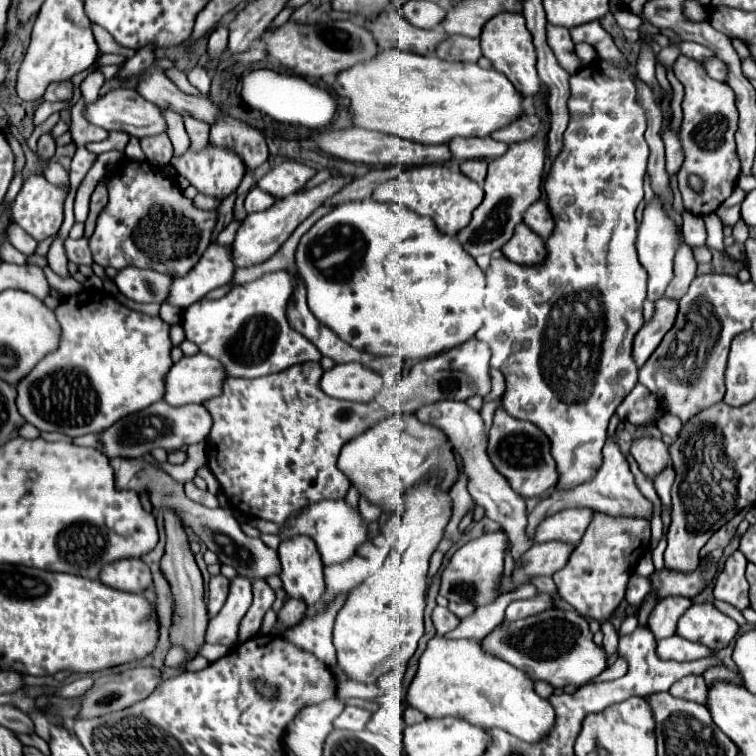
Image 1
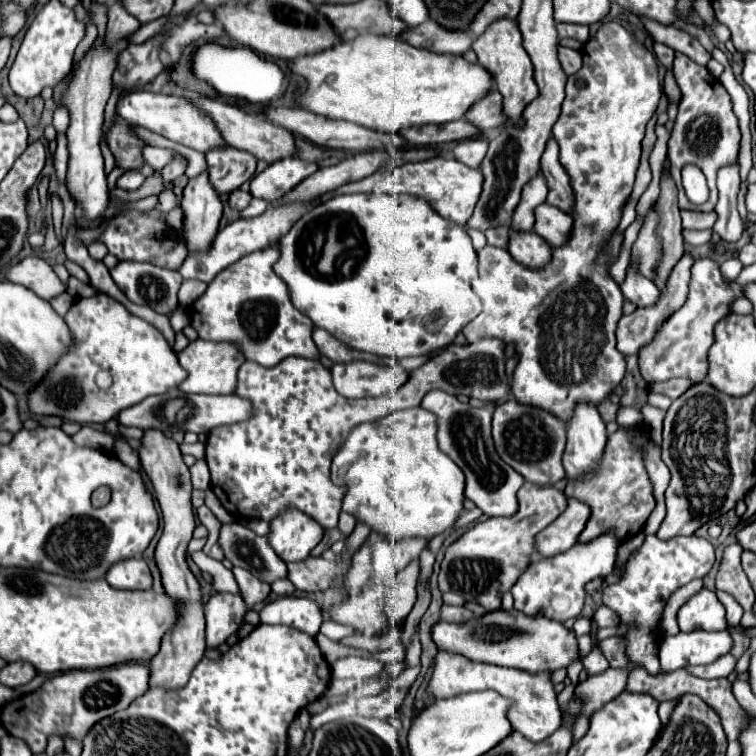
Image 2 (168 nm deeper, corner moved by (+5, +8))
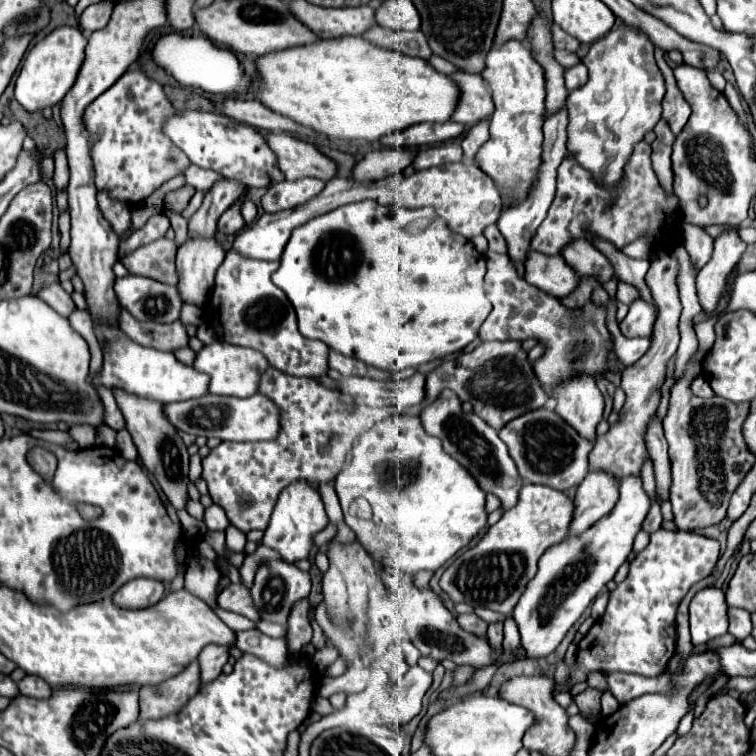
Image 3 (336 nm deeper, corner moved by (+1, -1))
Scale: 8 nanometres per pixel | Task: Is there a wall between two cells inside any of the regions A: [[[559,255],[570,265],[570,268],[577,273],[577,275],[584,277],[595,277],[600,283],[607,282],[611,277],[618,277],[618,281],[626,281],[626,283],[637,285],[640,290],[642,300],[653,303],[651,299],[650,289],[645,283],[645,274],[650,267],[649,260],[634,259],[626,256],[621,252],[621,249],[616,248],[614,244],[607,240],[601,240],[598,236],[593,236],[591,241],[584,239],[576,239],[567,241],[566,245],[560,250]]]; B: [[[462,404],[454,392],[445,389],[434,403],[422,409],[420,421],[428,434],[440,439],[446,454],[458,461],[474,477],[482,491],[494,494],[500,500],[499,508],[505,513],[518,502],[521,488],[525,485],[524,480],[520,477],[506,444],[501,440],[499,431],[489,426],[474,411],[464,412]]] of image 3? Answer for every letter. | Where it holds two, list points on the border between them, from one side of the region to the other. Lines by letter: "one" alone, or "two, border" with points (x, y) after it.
A: two, border (591, 241), (607, 257), (615, 273)
B: one

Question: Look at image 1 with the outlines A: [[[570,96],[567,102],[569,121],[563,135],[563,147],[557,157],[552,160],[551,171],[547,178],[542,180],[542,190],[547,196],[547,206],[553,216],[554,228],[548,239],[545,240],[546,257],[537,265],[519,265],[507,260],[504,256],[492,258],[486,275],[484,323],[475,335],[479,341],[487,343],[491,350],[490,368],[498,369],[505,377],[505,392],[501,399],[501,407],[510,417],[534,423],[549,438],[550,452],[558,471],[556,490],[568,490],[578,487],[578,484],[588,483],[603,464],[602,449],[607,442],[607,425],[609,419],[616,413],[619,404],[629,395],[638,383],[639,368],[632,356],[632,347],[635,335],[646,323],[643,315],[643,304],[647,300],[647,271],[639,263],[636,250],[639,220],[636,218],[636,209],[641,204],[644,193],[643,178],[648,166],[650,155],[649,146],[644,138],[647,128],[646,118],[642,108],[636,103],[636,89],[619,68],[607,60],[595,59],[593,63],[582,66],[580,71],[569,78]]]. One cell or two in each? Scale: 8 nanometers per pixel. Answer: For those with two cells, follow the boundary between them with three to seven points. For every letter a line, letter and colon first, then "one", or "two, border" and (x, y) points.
A: one

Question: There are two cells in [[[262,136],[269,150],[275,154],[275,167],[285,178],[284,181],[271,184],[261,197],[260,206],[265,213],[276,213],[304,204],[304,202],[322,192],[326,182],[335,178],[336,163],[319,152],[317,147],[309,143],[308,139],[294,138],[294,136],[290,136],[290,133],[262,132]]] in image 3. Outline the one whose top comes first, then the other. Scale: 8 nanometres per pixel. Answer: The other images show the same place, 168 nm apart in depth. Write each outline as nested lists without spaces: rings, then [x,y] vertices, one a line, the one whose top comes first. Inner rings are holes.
[[[263,133],[267,147],[275,154],[275,167],[285,180],[303,177],[330,181],[337,172],[336,163],[317,150],[306,138],[294,138],[290,133]]]
[[[303,177],[293,181],[278,181],[267,188],[268,190],[261,197],[260,206],[265,213],[288,210],[314,198],[319,192],[322,192],[325,184],[325,180],[313,177]]]

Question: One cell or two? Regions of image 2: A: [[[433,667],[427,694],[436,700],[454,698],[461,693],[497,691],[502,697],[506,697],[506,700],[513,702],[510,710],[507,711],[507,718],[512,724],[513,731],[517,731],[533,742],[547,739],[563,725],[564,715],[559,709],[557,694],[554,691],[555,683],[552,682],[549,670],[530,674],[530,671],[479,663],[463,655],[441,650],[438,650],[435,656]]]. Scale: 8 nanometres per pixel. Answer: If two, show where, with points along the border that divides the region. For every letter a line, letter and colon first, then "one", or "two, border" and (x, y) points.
A: one

